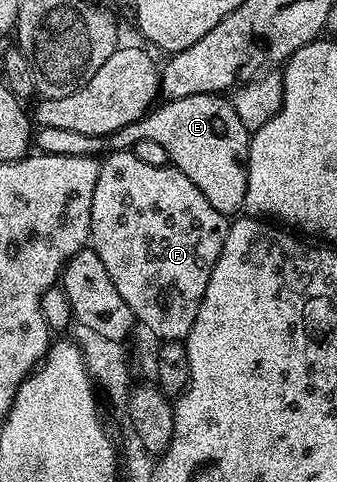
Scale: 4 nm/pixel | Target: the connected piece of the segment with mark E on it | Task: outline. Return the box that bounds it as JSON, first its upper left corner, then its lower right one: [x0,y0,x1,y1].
[34,93,250,216]

